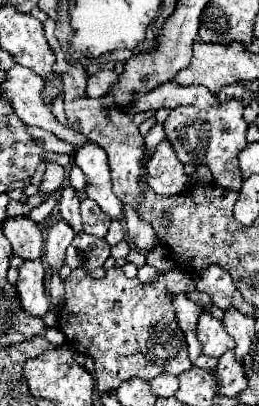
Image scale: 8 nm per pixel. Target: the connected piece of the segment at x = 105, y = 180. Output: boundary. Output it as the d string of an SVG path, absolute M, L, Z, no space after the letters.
M84 143L74 153L74 165L86 175L86 195L94 199L112 219L120 219L122 203L116 195L112 195L110 167L104 149L96 147L94 143Z

